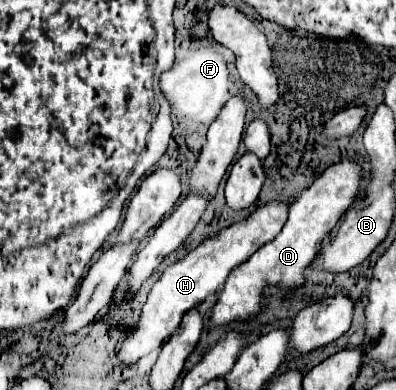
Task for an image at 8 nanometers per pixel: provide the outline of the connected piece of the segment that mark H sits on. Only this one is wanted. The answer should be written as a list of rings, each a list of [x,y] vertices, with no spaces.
[[[269,202],[261,208],[257,208],[247,220],[225,228],[221,234],[213,236],[211,240],[203,240],[183,260],[169,266],[163,272],[163,276],[159,278],[159,282],[153,286],[153,290],[149,292],[149,298],[141,310],[139,322],[127,334],[123,346],[117,354],[119,362],[123,366],[133,366],[139,358],[147,356],[149,352],[153,352],[155,348],[165,344],[175,334],[183,316],[189,310],[203,304],[211,294],[215,294],[225,284],[229,272],[235,266],[247,262],[247,258],[251,258],[251,254],[255,250],[259,250],[263,244],[271,242],[279,234],[283,220],[287,218],[287,206],[289,206],[289,202]]]

